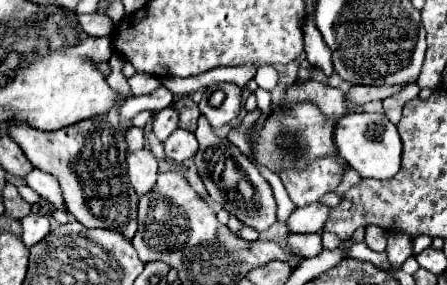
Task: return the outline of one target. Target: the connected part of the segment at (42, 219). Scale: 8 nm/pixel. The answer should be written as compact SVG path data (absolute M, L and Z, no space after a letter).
M29 214L21 220L21 224L23 224L21 240L27 248L31 248L33 244L37 244L39 240L43 240L49 234L49 218L47 216Z

